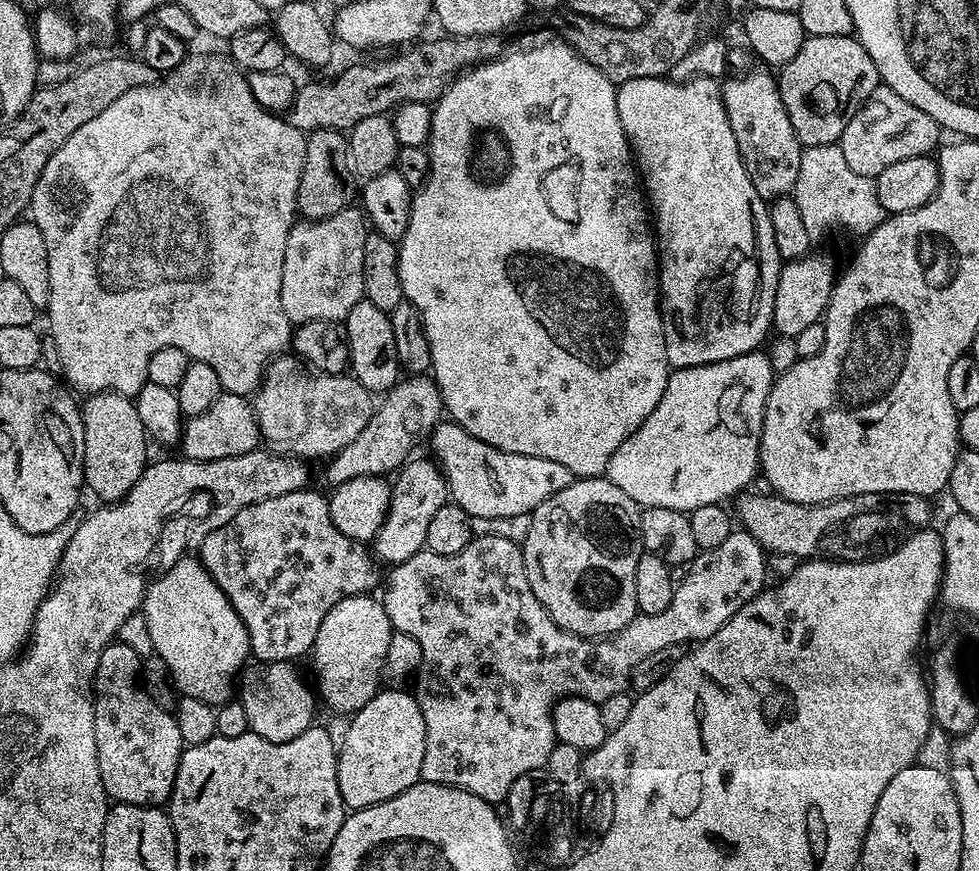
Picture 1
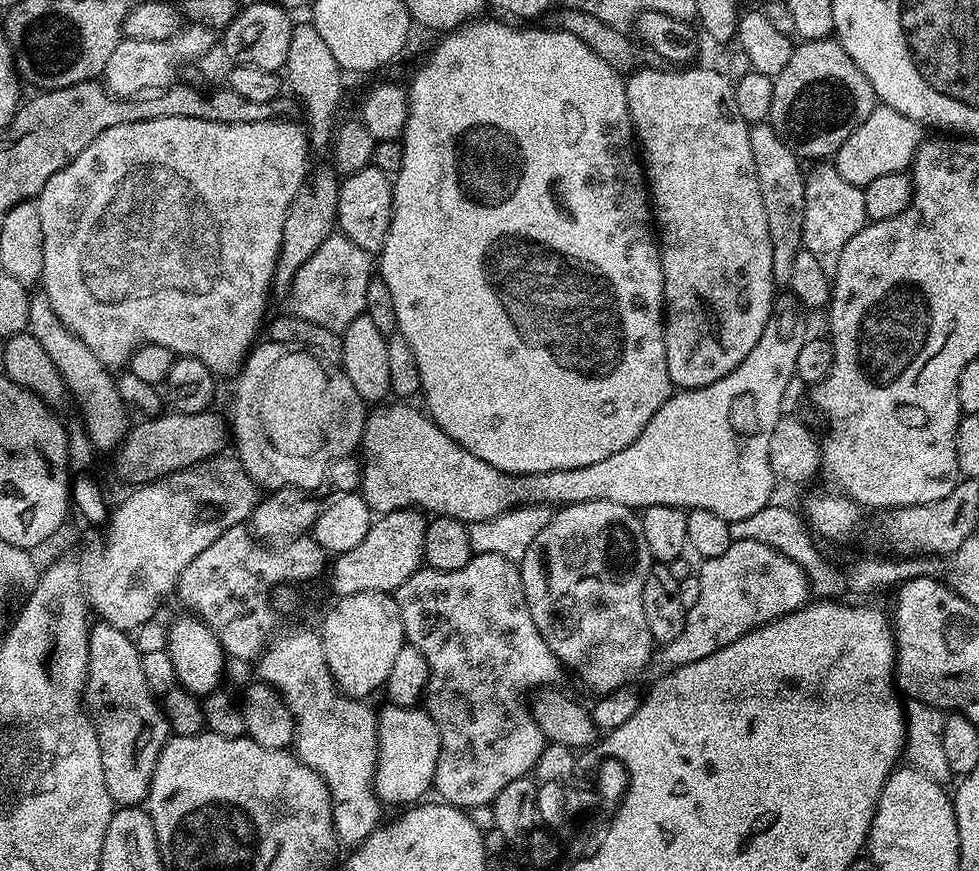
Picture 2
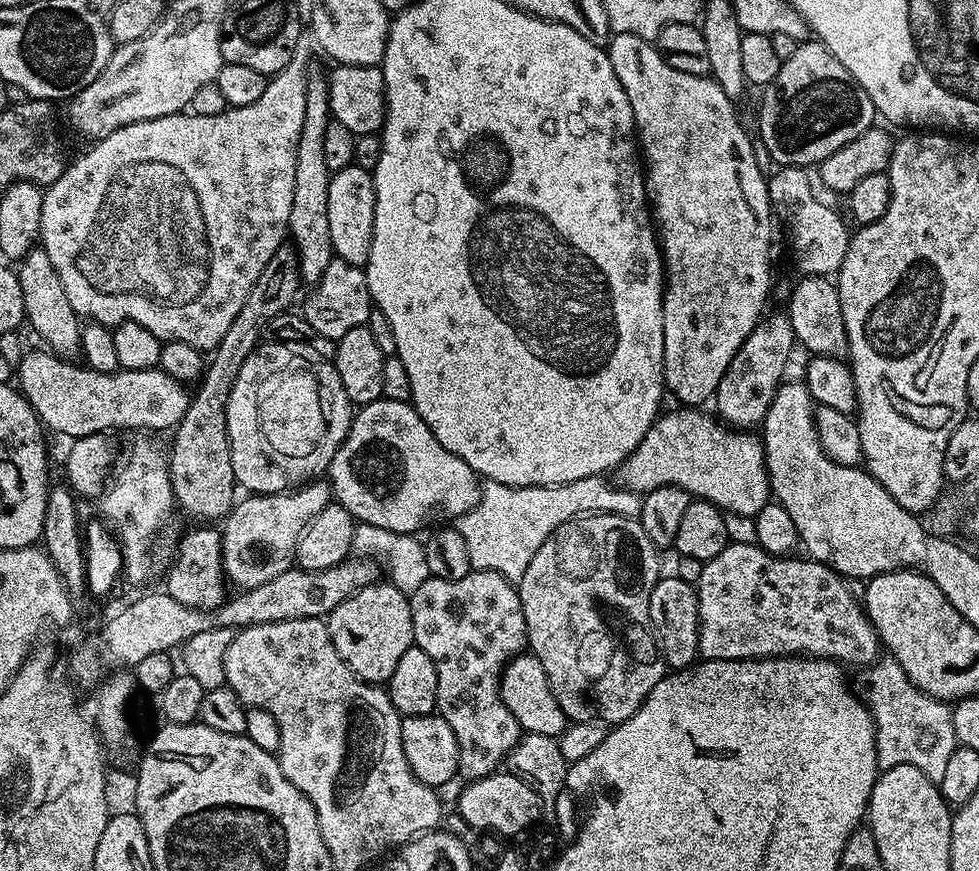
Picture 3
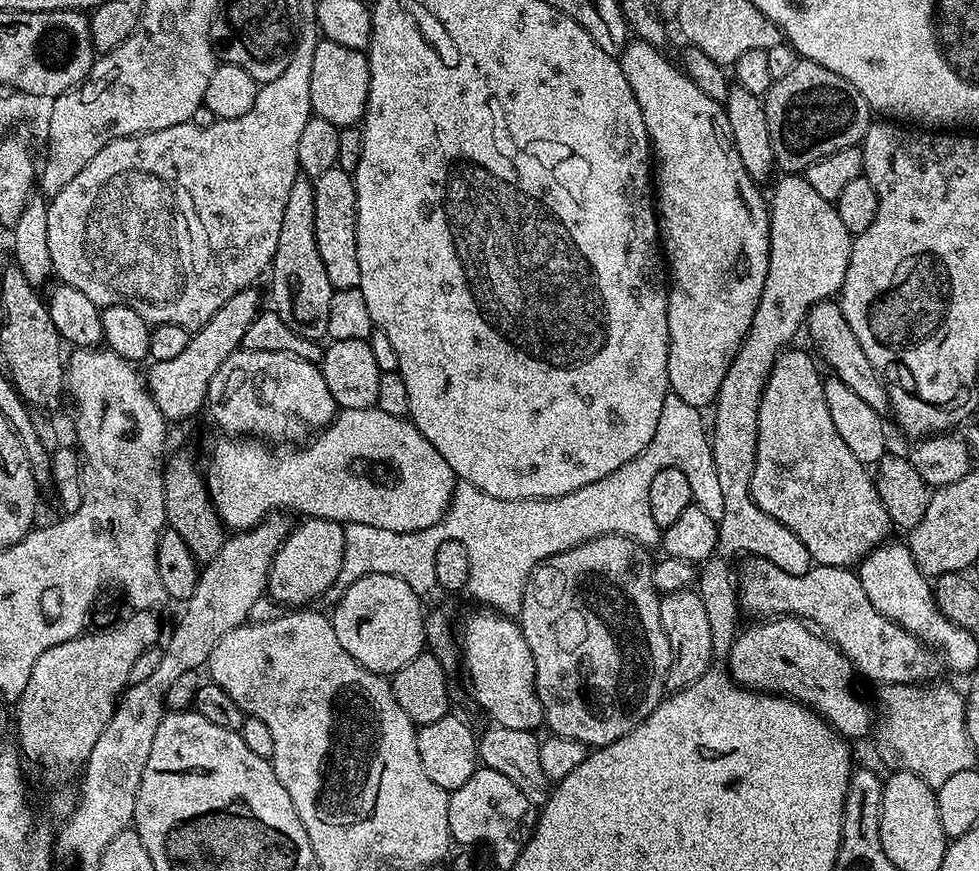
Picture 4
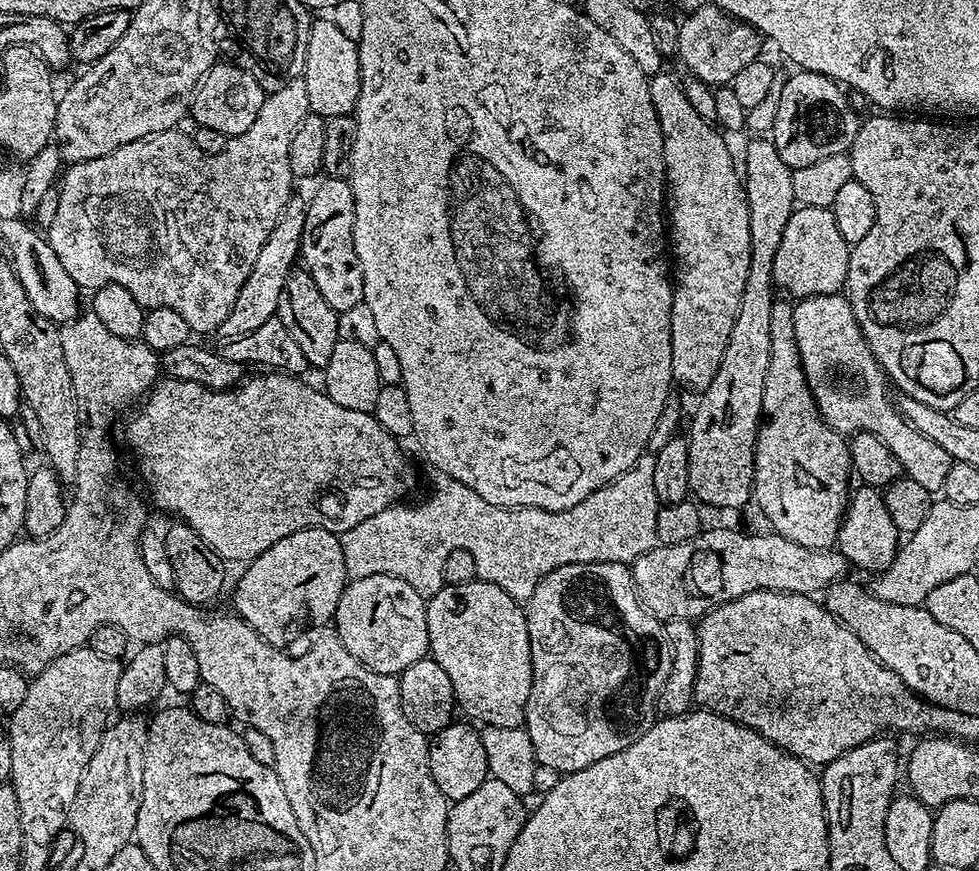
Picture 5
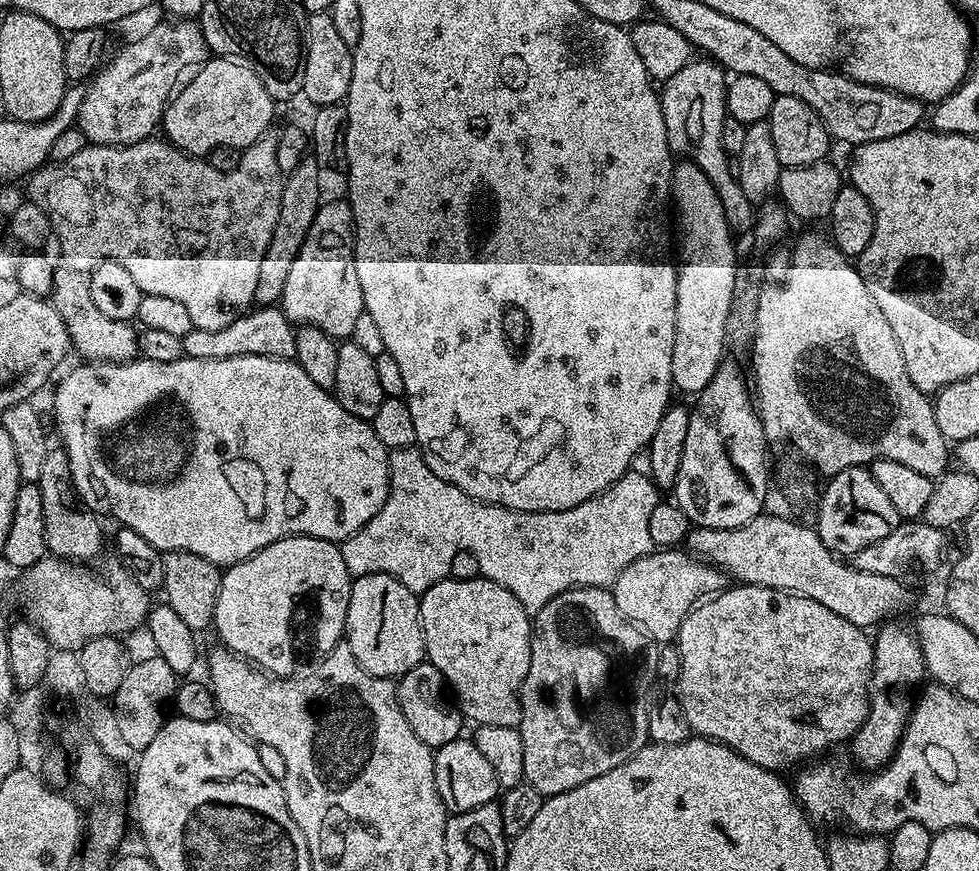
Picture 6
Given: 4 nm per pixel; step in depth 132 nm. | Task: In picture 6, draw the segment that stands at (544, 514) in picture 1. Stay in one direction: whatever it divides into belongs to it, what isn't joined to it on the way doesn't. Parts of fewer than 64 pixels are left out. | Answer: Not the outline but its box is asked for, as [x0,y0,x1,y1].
[520,588,661,797]

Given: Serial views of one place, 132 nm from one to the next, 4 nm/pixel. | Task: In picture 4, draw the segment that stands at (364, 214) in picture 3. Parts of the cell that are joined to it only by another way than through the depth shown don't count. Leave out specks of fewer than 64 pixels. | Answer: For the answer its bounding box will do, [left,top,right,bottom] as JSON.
[314,166,359,289]

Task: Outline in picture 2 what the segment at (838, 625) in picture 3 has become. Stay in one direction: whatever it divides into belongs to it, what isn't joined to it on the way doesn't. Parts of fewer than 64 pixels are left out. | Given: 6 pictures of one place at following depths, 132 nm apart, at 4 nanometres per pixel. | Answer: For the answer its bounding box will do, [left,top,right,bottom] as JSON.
[659,540,809,666]

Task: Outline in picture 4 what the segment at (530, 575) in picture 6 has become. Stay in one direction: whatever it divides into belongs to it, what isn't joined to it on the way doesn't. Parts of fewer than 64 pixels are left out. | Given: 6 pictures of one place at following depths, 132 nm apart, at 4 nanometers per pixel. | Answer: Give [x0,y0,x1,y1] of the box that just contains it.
[336,395,722,617]

